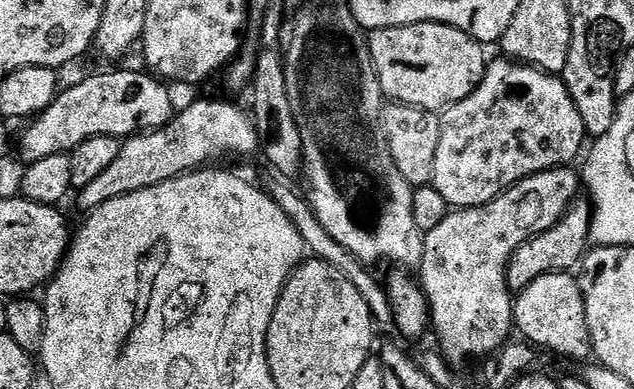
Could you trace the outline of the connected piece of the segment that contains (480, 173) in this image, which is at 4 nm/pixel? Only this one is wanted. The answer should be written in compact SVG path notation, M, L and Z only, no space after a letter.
M490 59L472 91L461 100L449 104L440 113L441 128L439 124L429 178L432 188L445 199L446 205L454 209L484 204L487 197L496 193L499 186L510 178L540 172L544 168L565 166L573 162L569 160L582 155L581 143L585 140L587 129L575 102L569 97L564 79L560 75L534 68L532 64L500 59Z

